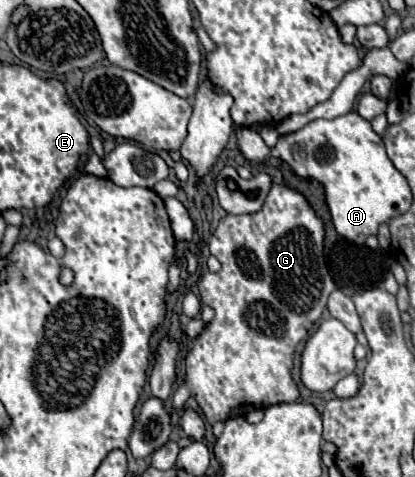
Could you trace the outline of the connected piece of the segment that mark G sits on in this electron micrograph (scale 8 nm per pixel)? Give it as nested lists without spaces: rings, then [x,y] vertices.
[[[275,184],[259,212],[243,216],[229,214],[219,222],[209,240],[209,250],[221,262],[221,270],[217,274],[205,274],[199,282],[201,302],[215,310],[215,318],[193,340],[193,348],[185,358],[186,380],[173,394],[175,409],[183,407],[188,397],[195,396],[205,420],[215,424],[245,416],[251,410],[295,402],[301,396],[291,374],[295,348],[321,318],[327,298],[335,290],[335,282],[323,256],[323,240],[323,220],[311,208],[309,200],[287,184]]]

